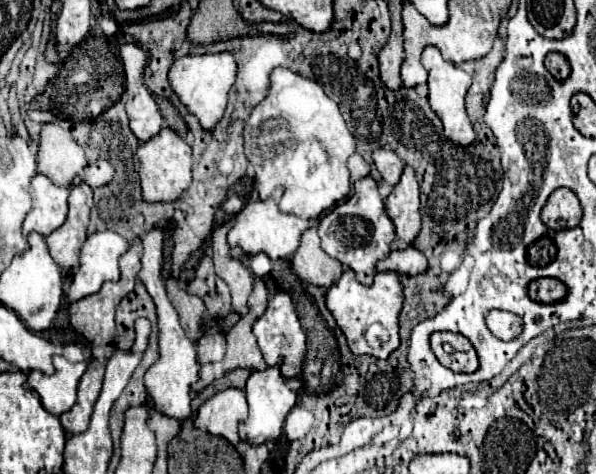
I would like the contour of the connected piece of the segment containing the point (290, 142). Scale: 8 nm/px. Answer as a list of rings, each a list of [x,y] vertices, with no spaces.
[[[277,67],[271,73],[269,95],[253,109],[245,123],[245,155],[255,165],[255,181],[259,197],[267,199],[275,187],[285,187],[279,209],[283,213],[299,215],[303,219],[315,219],[321,213],[329,213],[341,199],[349,195],[349,171],[347,159],[355,153],[355,139],[345,127],[341,111],[331,101],[317,81],[301,77],[289,69]]]

